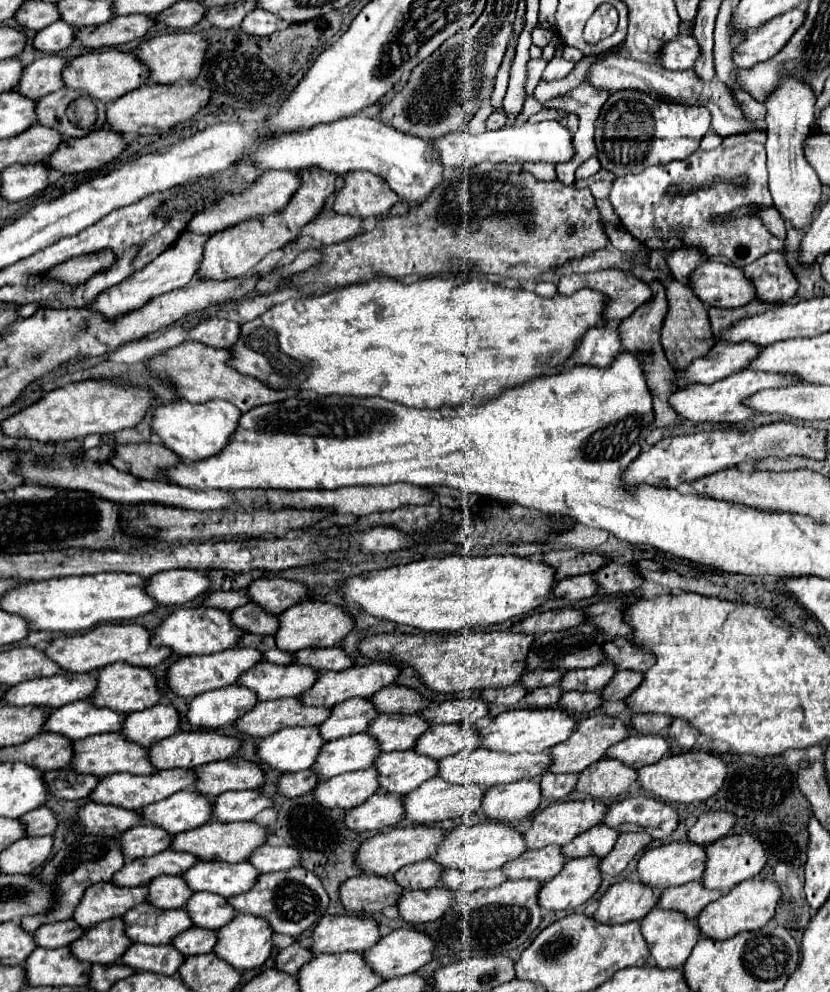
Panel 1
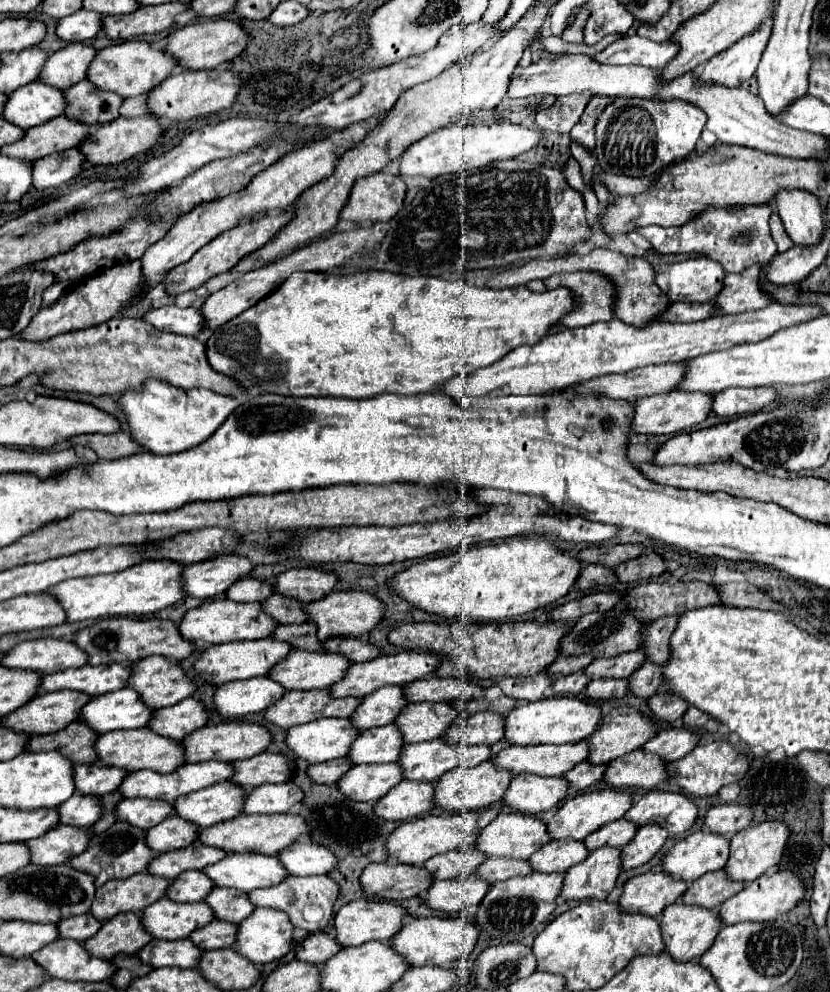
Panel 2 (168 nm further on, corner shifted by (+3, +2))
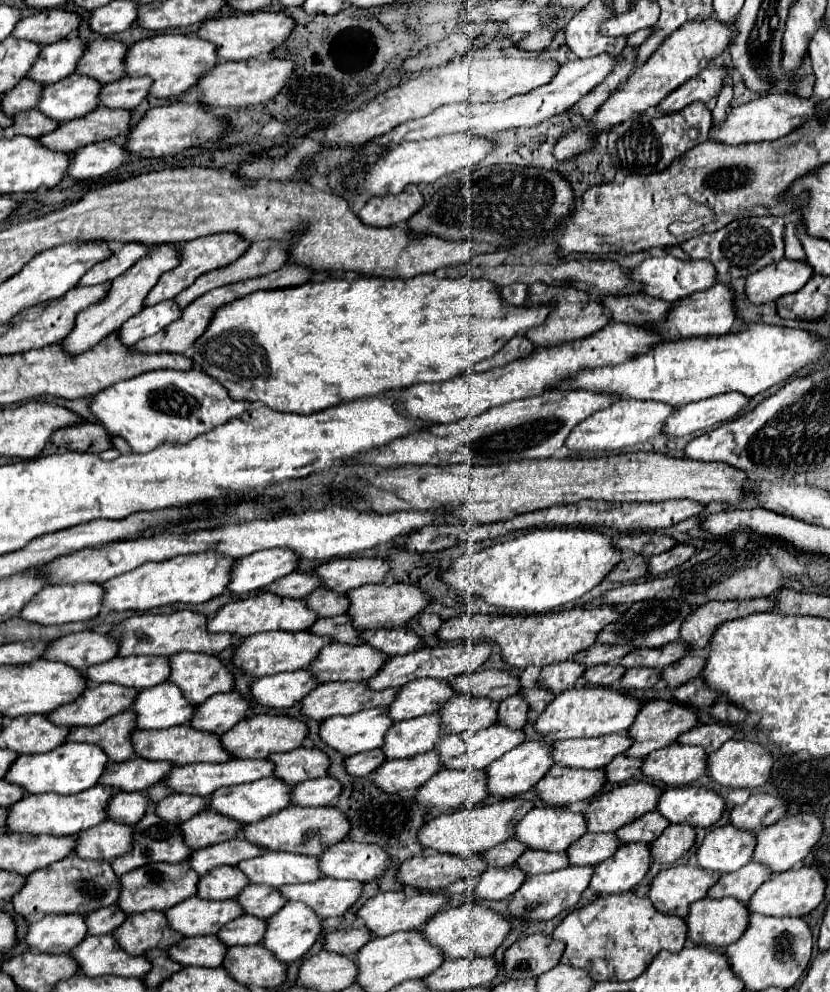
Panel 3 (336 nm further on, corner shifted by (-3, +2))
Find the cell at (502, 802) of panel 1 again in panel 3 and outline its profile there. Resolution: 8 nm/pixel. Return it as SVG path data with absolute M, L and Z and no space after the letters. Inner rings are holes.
M554 765L536 785L538 797L550 807L568 807L574 801L596 797L606 785L604 769L570 769Z

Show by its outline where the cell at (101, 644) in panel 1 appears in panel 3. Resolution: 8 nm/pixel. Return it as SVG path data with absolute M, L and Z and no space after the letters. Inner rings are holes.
M176 611L170 615L134 615L124 619L120 625L116 625L110 635L120 641L120 657L128 655L164 655L172 657L180 651L198 651L198 653L210 653L216 655L230 647L234 643L232 633L210 633L206 629L206 615L196 611Z

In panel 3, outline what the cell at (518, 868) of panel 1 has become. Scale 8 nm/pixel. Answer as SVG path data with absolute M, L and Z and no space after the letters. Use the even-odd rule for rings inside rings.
M586 833L578 839L566 853L570 857L570 865L598 865L604 859L612 857L618 849L620 841L616 833Z

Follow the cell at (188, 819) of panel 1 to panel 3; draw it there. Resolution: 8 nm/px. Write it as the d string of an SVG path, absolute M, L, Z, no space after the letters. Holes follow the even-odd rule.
M268 777L268 779L258 779L252 783L244 783L244 785L234 785L234 787L222 787L218 791L214 791L210 795L210 809L216 813L222 813L230 819L236 819L244 825L256 823L258 819L266 819L266 815L274 815L276 811L280 811L282 807L290 807L290 785L284 783L278 777Z

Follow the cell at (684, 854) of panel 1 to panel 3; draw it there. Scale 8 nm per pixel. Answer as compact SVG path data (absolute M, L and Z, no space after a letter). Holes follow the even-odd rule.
M732 825L712 829L700 849L698 865L702 869L712 869L720 873L732 873L740 867L752 863L752 853L756 845L756 833L744 831Z

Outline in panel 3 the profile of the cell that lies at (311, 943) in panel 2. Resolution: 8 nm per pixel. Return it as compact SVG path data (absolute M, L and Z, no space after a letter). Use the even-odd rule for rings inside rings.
M366 927L364 929L340 929L340 931L326 935L324 947L340 955L356 955L370 939L372 937Z

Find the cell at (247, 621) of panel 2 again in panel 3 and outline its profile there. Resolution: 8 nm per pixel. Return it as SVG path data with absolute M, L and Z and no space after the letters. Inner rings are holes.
M262 591L248 599L238 599L234 603L224 605L216 617L208 619L208 631L212 633L234 633L236 637L248 637L262 631L304 631L310 629L318 621L318 615L312 609L306 609L306 601L302 599L286 599L270 591Z

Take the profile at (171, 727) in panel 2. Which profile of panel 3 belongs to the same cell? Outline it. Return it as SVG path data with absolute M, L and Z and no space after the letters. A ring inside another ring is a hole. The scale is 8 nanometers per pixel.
M236 691L230 693L218 693L196 707L196 713L188 725L200 731L210 731L224 735L228 729L232 729L236 723L248 717L248 711L252 709L252 703L242 697Z

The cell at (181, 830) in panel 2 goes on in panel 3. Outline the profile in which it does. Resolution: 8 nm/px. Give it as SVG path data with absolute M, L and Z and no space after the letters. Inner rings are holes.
M202 811L190 821L182 823L182 835L188 847L202 849L214 843L222 843L228 839L234 839L242 831L242 823L234 821L230 817L224 817L214 811Z

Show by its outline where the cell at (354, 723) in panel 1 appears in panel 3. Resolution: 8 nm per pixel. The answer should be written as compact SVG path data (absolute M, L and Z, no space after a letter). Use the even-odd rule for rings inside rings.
M416 679L400 689L390 705L390 717L404 721L428 713L438 713L442 705L458 693L444 679Z

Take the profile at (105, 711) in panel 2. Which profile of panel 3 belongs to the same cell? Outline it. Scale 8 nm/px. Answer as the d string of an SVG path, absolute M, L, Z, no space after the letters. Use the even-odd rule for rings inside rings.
M166 681L152 689L142 689L132 705L138 715L138 729L166 729L174 725L186 725L196 707L184 699L182 689Z

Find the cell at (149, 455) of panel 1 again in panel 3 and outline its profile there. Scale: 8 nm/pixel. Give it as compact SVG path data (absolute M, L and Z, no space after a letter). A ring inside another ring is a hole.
M82 421L66 429L58 429L50 437L50 443L80 453L102 453L112 447L106 431L98 423L88 423L88 421Z

